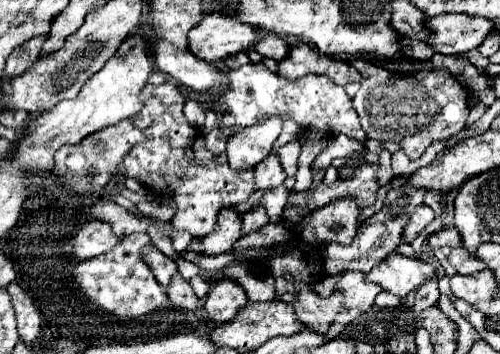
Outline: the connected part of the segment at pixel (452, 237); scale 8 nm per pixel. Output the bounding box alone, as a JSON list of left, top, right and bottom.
[429,226,461,248]

